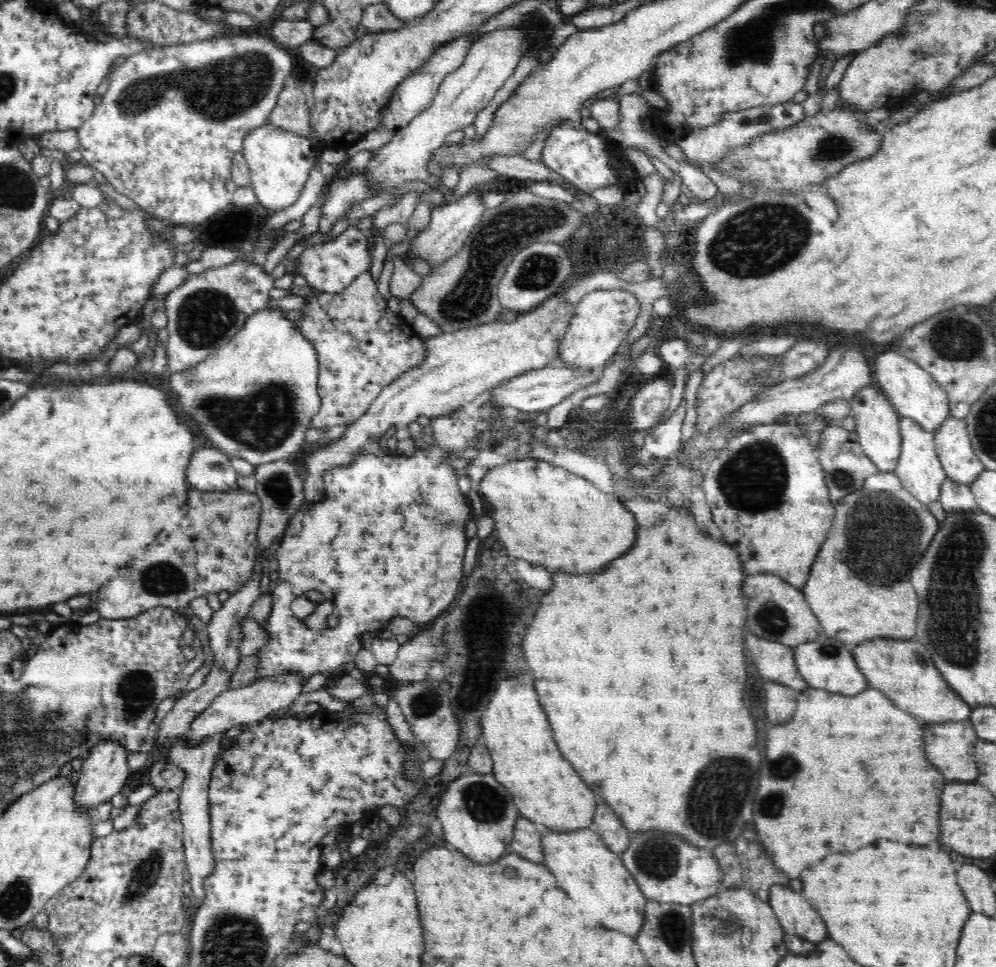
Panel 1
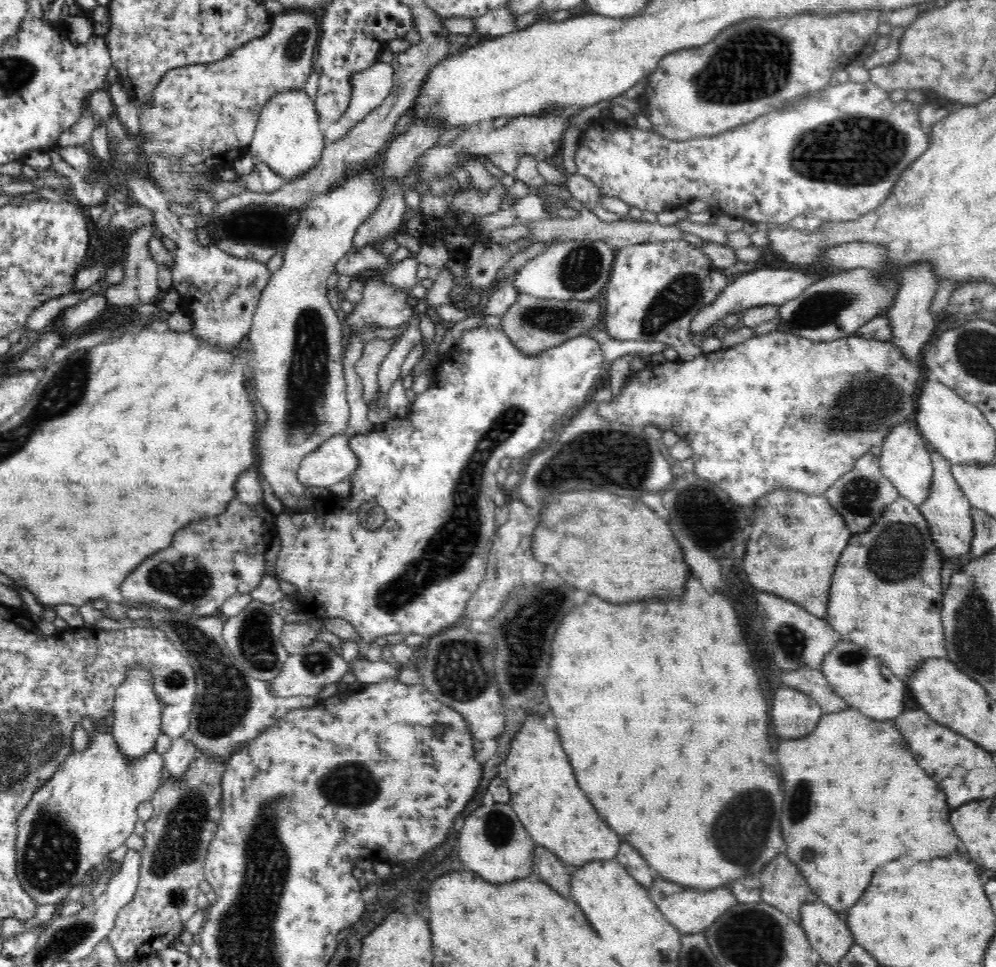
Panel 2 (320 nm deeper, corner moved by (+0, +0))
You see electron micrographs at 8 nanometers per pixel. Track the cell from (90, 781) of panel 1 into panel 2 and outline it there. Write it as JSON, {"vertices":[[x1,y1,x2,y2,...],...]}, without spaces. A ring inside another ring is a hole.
{"vertices":[[136,664,126,672,124,682,116,688,113,700,114,723,110,728,116,739,116,750,131,762,132,759,154,751,156,738,161,734,161,706,156,691,153,690,154,676,148,667]]}

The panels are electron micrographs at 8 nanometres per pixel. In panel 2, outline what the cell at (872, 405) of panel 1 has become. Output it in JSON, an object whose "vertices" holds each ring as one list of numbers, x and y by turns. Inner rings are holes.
{"vertices":[[904,420,888,428,888,436,884,436,878,458,882,474,897,488,900,495,917,507,924,504,929,485,932,484,932,461,929,452,930,447,923,436,920,436,919,430,911,422]]}

